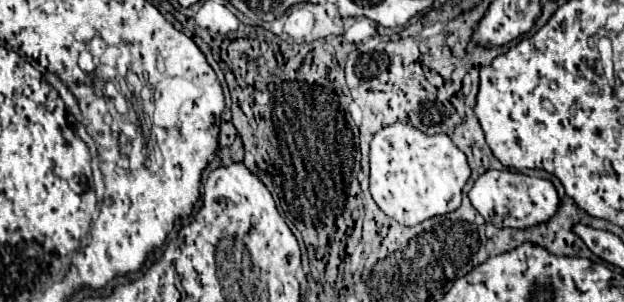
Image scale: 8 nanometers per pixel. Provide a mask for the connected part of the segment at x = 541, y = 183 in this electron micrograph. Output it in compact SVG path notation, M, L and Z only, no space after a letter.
M486 171L478 177L474 187L470 189L470 201L474 209L490 219L496 227L512 227L512 229L528 229L540 223L546 223L554 217L558 209L558 193L556 187L548 179L528 177L514 171Z

